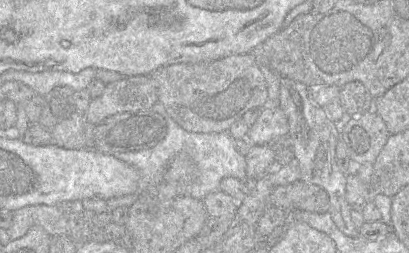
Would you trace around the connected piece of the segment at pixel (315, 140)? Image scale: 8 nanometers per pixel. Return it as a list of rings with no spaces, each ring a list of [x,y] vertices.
[[[290,78],[280,80],[279,106],[289,125],[288,135],[294,148],[294,161],[300,169],[300,181],[322,187],[329,195],[328,213],[338,229],[349,237],[359,236],[359,229],[351,220],[351,207],[346,201],[346,174],[336,163],[336,145],[340,140],[340,126],[329,119],[323,107],[309,99],[308,87]]]

